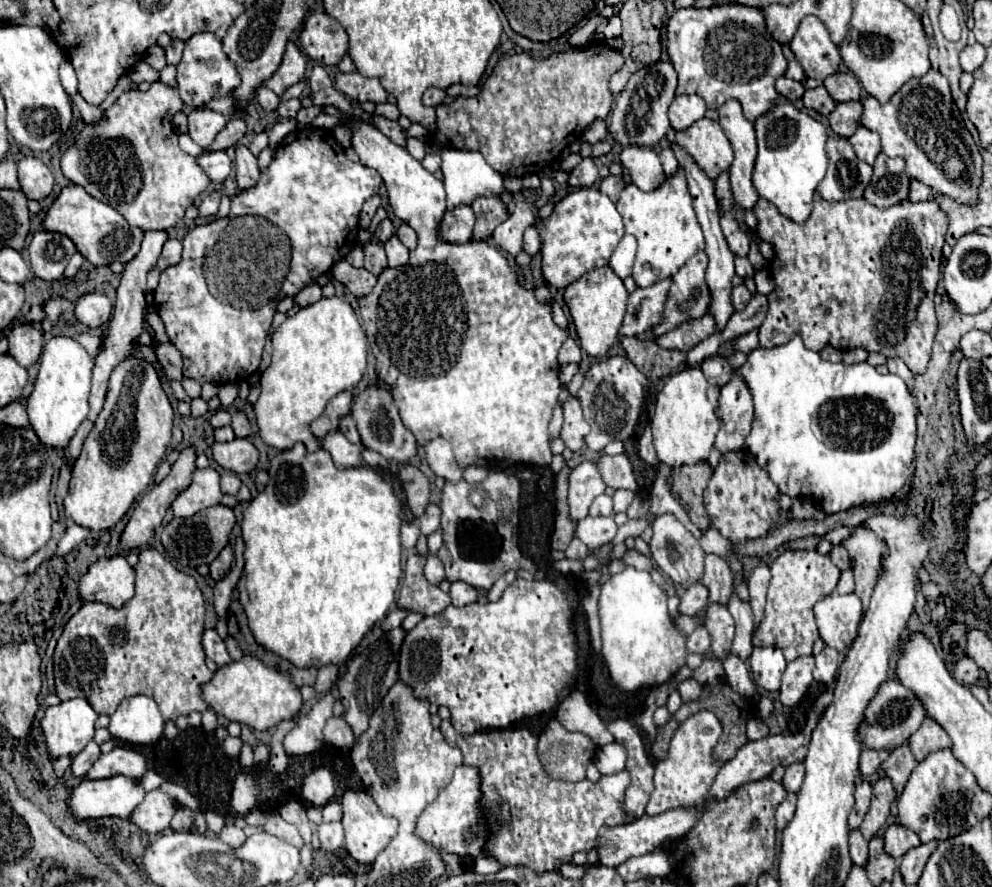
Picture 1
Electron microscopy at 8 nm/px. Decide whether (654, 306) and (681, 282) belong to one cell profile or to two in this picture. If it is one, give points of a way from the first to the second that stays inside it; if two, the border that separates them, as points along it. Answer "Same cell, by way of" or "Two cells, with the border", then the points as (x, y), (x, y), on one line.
Two cells, with the border (652, 331), (654, 330), (654, 327), (660, 325), (660, 323), (662, 323), (663, 321), (666, 303), (668, 302), (669, 294), (671, 292), (672, 278)

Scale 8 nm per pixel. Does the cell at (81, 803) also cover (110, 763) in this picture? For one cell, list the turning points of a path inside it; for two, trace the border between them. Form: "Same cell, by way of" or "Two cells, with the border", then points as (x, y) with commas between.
Two cells, with the border (86, 777), (88, 779), (100, 780), (109, 779), (110, 777), (115, 777), (118, 775), (125, 775), (126, 777), (131, 777), (132, 779), (140, 780)

